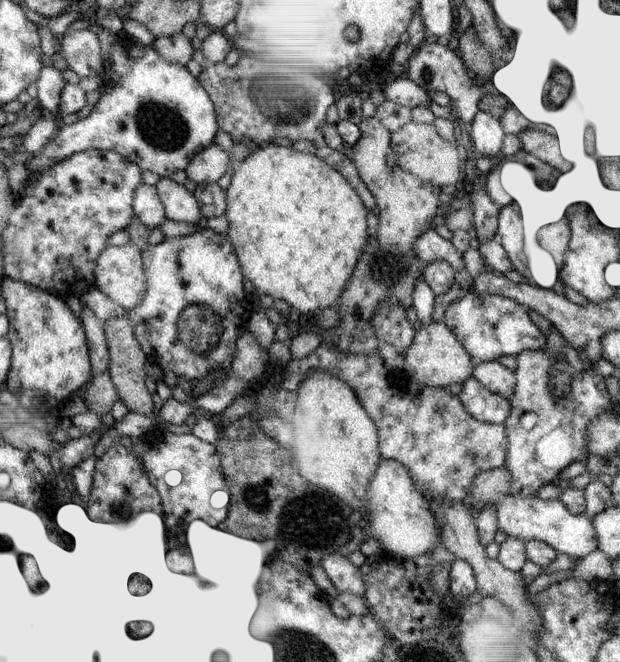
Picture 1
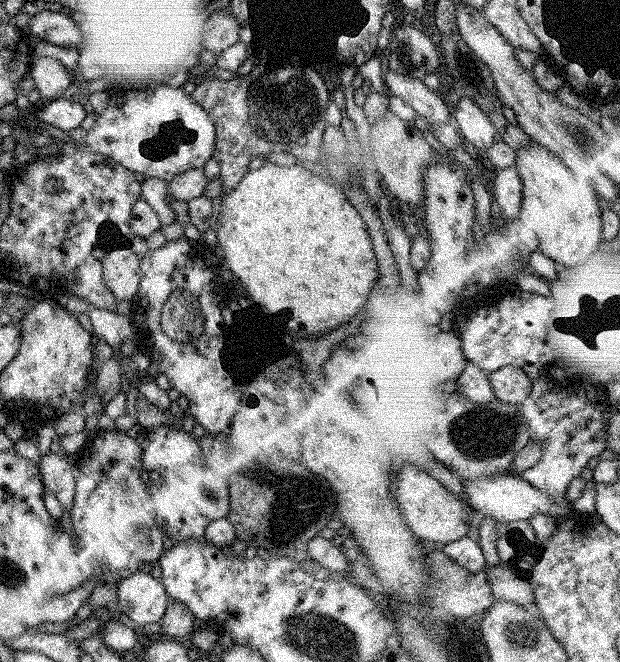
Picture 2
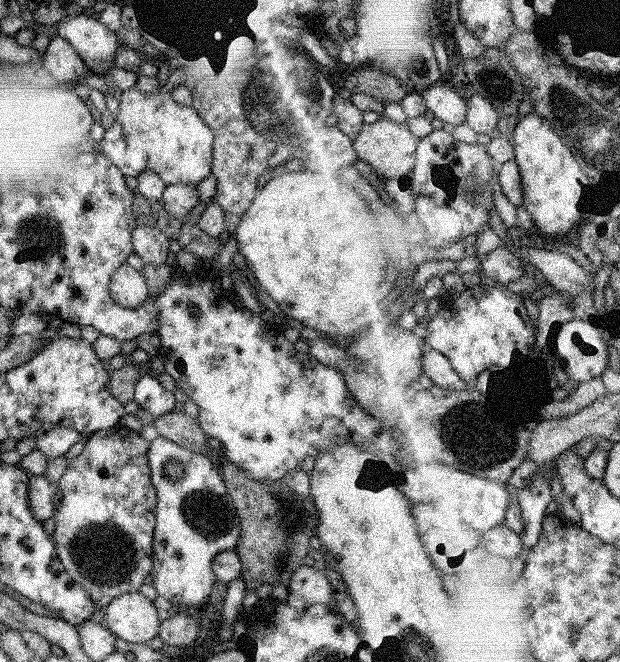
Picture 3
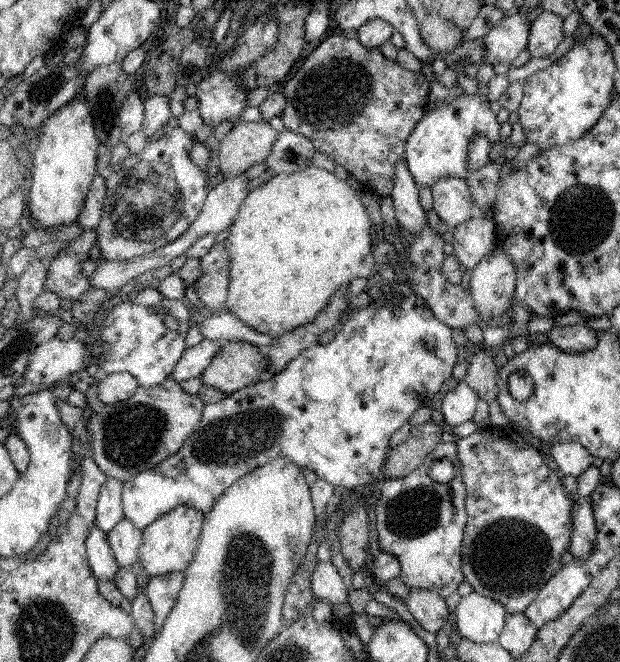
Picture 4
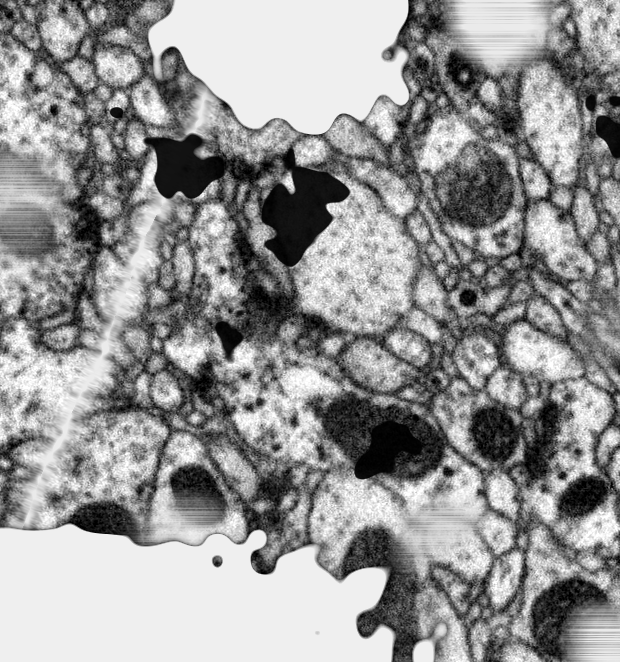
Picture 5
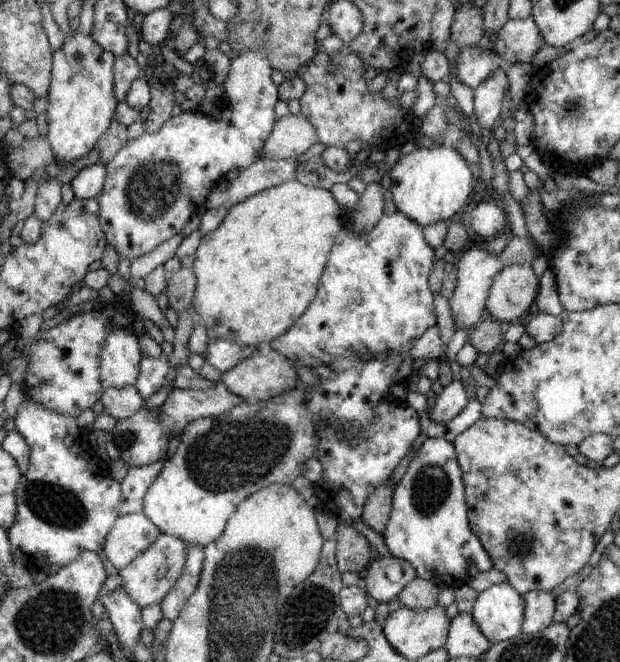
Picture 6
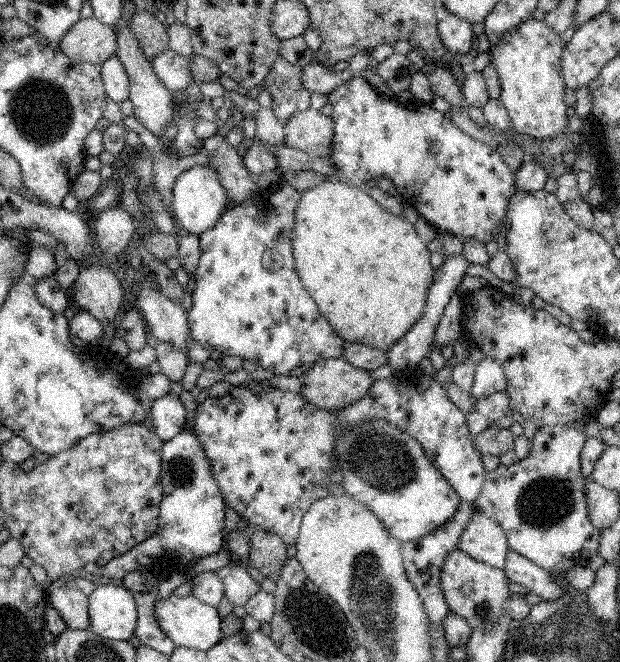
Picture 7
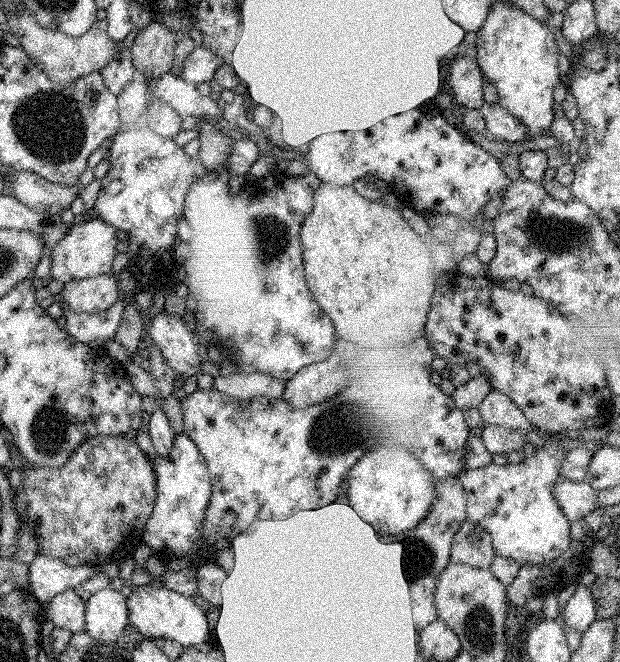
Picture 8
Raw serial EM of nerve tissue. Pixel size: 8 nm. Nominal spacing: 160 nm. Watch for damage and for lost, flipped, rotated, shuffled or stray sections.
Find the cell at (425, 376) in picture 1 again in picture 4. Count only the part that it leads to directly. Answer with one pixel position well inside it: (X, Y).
(237, 366)

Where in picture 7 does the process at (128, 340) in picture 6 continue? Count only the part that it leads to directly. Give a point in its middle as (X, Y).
(489, 378)

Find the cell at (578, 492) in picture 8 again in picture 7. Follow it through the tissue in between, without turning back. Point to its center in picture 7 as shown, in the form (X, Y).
(604, 510)

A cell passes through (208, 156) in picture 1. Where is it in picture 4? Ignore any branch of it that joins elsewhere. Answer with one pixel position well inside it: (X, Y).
(450, 198)

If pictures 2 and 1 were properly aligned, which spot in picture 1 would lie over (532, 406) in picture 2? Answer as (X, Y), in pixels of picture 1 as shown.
(524, 412)

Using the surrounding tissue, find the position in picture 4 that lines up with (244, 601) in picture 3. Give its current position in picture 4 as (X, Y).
(378, 590)

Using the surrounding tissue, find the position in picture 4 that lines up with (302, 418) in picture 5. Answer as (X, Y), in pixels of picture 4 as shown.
(318, 426)

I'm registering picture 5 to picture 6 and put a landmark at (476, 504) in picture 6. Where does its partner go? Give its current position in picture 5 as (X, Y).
(146, 498)

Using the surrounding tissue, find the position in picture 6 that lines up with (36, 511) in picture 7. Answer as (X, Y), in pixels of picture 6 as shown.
(583, 511)

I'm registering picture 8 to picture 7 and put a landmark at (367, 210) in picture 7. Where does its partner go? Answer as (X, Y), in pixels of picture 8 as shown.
(368, 214)

